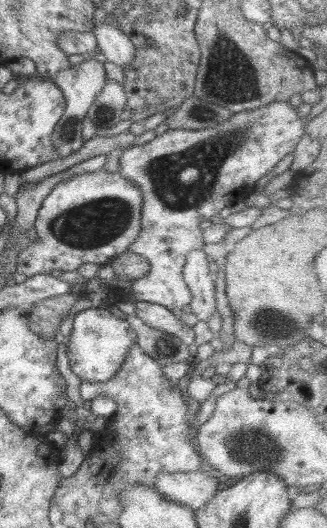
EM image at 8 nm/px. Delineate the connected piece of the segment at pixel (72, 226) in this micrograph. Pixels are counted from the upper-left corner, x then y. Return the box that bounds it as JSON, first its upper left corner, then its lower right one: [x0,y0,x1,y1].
[16,169,141,278]

